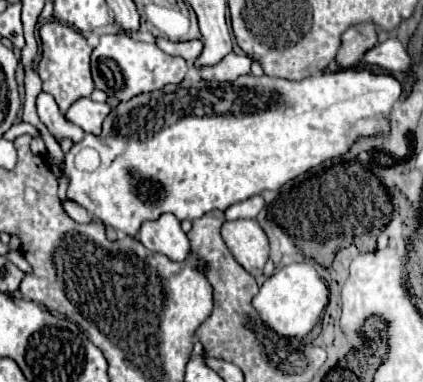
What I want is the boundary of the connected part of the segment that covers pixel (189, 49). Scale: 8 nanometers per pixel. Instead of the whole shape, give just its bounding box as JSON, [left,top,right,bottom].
[157,38,203,64]

